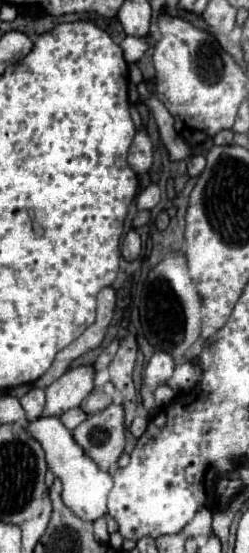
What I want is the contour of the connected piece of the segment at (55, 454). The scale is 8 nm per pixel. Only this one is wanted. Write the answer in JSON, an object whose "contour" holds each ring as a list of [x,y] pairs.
{"contour":[[[31,387],[21,397],[21,405],[23,405],[23,409],[27,413],[27,421],[29,421],[27,429],[41,443],[41,447],[47,455],[49,469],[63,483],[63,503],[83,521],[97,521],[99,517],[107,515],[107,495],[113,487],[113,479],[89,455],[85,455],[85,451],[75,443],[71,431],[61,423],[61,419],[43,419],[41,417],[43,403],[45,403],[45,391],[41,387]]]}

